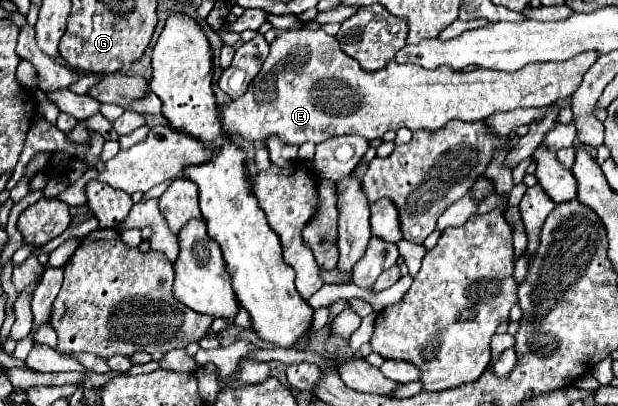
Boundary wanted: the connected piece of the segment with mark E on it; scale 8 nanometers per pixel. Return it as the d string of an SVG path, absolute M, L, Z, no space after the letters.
M290 29L290 31L284 31L282 35L278 35L278 37L270 43L270 55L268 55L266 61L262 63L258 75L252 79L248 91L246 91L242 97L238 97L238 99L230 99L230 103L218 105L218 117L220 117L220 123L222 123L222 135L224 135L226 139L240 137L240 139L244 139L244 141L248 141L248 143L258 143L258 145L266 143L266 139L270 139L270 137L278 137L282 143L288 143L288 145L302 145L302 143L306 143L306 141L322 143L322 141L332 139L332 137L336 137L336 135L360 135L360 137L372 141L372 139L382 137L382 135L384 135L386 131L390 131L390 129L392 129L392 131L398 131L400 127L408 127L408 129L412 129L412 131L416 131L416 129L430 129L430 131L434 131L434 129L446 125L450 119L478 121L478 119L486 119L486 117L490 117L492 113L498 113L498 111L512 111L512 109L520 109L520 107L544 107L544 105L550 105L550 103L554 103L556 99L574 95L574 91L578 89L578 83L582 81L582 75L596 63L598 57L600 57L598 51L584 51L584 53L576 55L576 57L570 59L570 61L558 61L558 63L530 63L530 65L526 65L526 67L522 67L522 69L518 69L518 71L512 71L512 73L508 73L508 71L494 71L494 69L482 69L482 67L480 67L480 69L474 69L474 71L456 71L456 69L452 69L452 67L438 67L438 69L430 71L430 69L424 69L424 67L420 67L420 65L400 65L400 63L396 63L396 61L390 61L384 69L368 73L368 71L360 69L360 65L340 49L338 39L332 37L332 35L328 35L326 31L322 31L322 29L316 29L316 31L308 31L308 29Z

